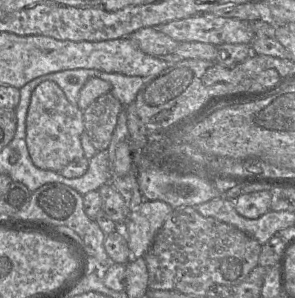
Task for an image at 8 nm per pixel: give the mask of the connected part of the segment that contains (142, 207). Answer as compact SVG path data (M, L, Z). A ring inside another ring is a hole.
M160 200L143 202L124 221L124 235L132 258L144 257L173 208Z

